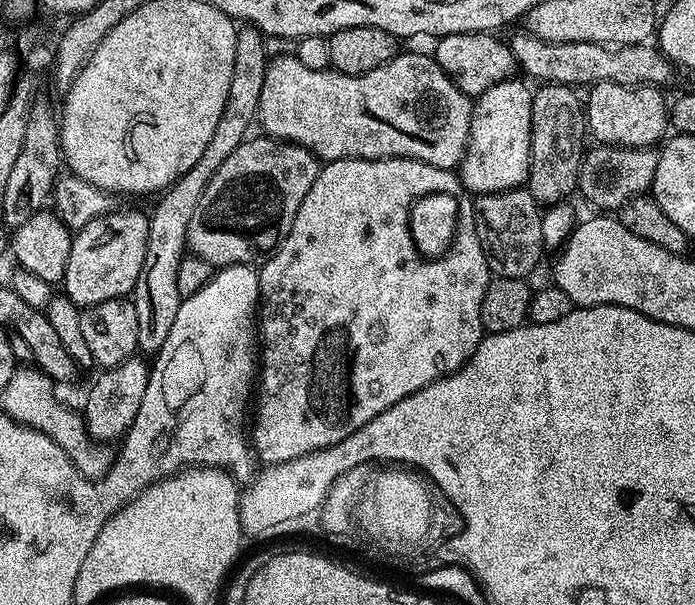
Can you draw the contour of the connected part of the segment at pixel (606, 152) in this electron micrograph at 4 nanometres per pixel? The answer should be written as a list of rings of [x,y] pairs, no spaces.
[[[600,144],[592,147],[585,151],[584,161],[580,164],[578,192],[596,207],[593,209],[619,210],[651,189],[654,182],[654,170],[659,160],[655,147],[619,148],[616,144]]]

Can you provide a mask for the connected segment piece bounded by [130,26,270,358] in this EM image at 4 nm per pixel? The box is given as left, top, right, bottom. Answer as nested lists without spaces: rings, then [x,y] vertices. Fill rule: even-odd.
[[[244,26],[237,31],[230,94],[226,94],[226,106],[222,110],[222,118],[218,118],[218,126],[214,126],[210,146],[206,146],[202,158],[198,158],[198,162],[190,166],[188,173],[179,176],[175,184],[159,197],[161,200],[156,209],[148,216],[146,258],[142,258],[142,274],[138,274],[138,282],[130,293],[134,314],[138,317],[136,347],[145,357],[155,357],[156,353],[162,350],[166,337],[170,335],[170,326],[174,326],[174,318],[178,314],[182,299],[178,294],[178,266],[186,254],[190,218],[194,218],[194,210],[198,210],[202,190],[206,190],[208,179],[215,174],[218,166],[222,166],[222,162],[226,162],[226,158],[230,158],[230,154],[238,150],[243,140],[249,139],[253,131],[252,124],[254,128],[257,123],[256,111],[258,98],[262,94],[262,78],[266,74],[270,59],[270,52],[264,49],[264,43],[266,37],[257,28]]]

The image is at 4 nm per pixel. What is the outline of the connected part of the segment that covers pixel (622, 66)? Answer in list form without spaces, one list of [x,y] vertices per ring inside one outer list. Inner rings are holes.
[[[521,30],[507,37],[508,49],[514,54],[516,67],[525,77],[533,76],[536,82],[566,84],[569,86],[591,86],[598,82],[618,82],[622,86],[664,86],[674,73],[674,65],[665,58],[659,47],[647,44],[599,44],[598,42],[550,42],[538,38],[533,32]]]

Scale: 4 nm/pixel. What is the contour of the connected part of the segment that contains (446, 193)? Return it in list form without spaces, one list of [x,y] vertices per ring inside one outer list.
[[[329,160],[314,178],[314,186],[302,198],[298,214],[290,230],[275,252],[259,265],[260,303],[258,305],[258,387],[254,392],[256,421],[250,424],[250,447],[261,465],[271,466],[290,462],[299,456],[334,446],[350,434],[362,430],[366,422],[378,418],[382,410],[390,410],[402,398],[430,386],[435,380],[462,367],[486,333],[482,326],[482,298],[490,279],[488,263],[476,233],[476,219],[469,195],[455,171],[430,166],[421,160]]]

